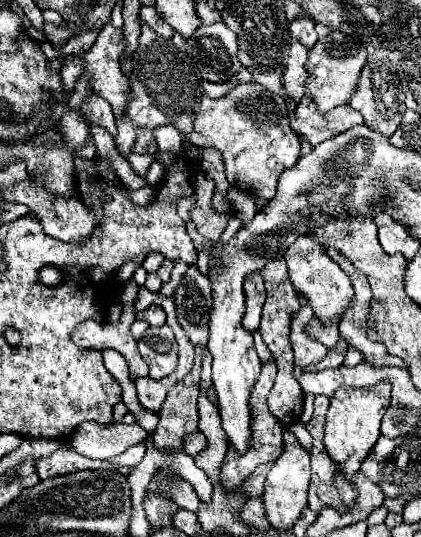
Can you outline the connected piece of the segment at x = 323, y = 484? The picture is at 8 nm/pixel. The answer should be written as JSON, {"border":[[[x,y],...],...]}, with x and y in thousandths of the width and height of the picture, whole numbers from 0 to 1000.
{"border":[[[753,736],[743,780],[729,791],[729,803],[743,810],[734,944],[748,955],[758,955],[772,940],[796,948],[796,940],[805,933],[824,937],[824,933],[843,929],[843,907],[819,896],[819,888],[805,881],[800,866],[786,858],[786,851],[777,847],[777,836],[767,829],[767,791],[772,791],[777,758],[781,758],[781,739]]]}

